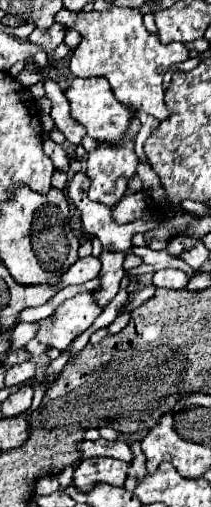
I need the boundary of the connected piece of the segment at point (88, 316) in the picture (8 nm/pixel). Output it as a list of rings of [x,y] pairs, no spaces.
[[[79,293],[73,299],[59,305],[49,319],[39,321],[41,329],[37,333],[37,339],[47,347],[65,351],[75,337],[79,337],[91,327],[99,313],[101,307],[93,301],[93,295]]]

